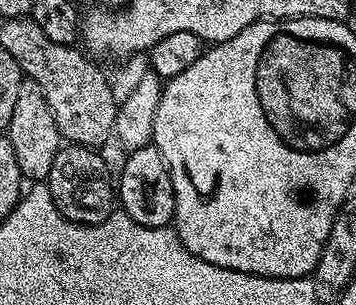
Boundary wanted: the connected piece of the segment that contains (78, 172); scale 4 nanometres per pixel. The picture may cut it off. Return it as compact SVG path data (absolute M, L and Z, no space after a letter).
M69 143L62 146L59 153L55 153L55 162L51 165L51 173L47 180L49 192L65 219L70 219L72 223L101 223L112 215L115 210L115 175L109 172L109 167L105 164L105 159L101 156L100 150L92 147L80 147L78 143Z

